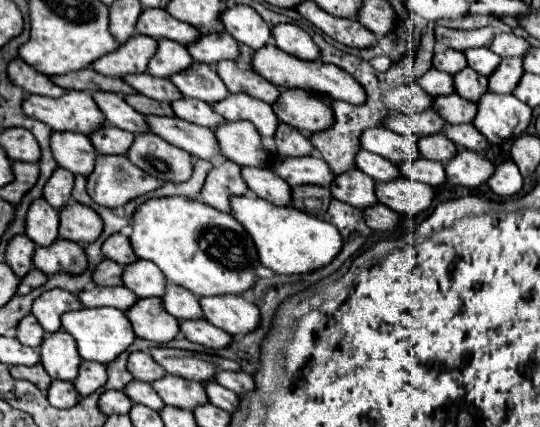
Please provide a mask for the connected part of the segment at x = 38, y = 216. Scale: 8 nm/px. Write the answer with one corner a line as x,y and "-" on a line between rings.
43,198
33,200
25,216
25,234
37,246
47,246
59,236
57,228
59,228
59,212
53,206
49,206

